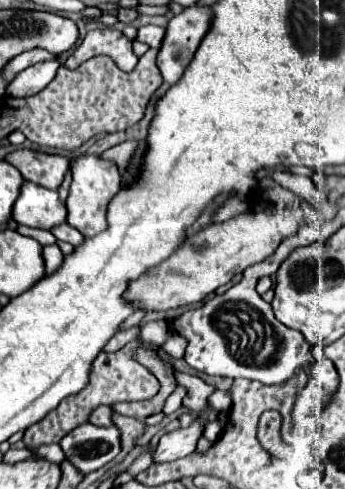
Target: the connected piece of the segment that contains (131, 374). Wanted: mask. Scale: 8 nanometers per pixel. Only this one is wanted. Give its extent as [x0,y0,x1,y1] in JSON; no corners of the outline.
[22,342,158,448]

